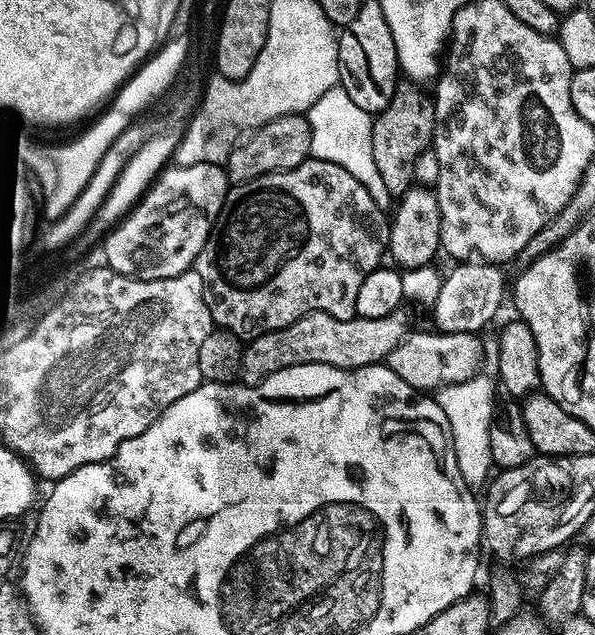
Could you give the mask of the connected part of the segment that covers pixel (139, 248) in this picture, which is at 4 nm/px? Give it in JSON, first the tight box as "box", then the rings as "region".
{"box":[105,163,231,279],"region":[[[201,163],[187,167],[167,166],[166,170],[151,183],[150,190],[134,204],[130,214],[105,236],[105,266],[111,271],[133,279],[176,277],[180,273],[191,270],[200,249],[206,244],[212,233],[214,222],[218,219],[218,214],[222,212],[226,193],[231,186],[225,170],[217,163]]]}

